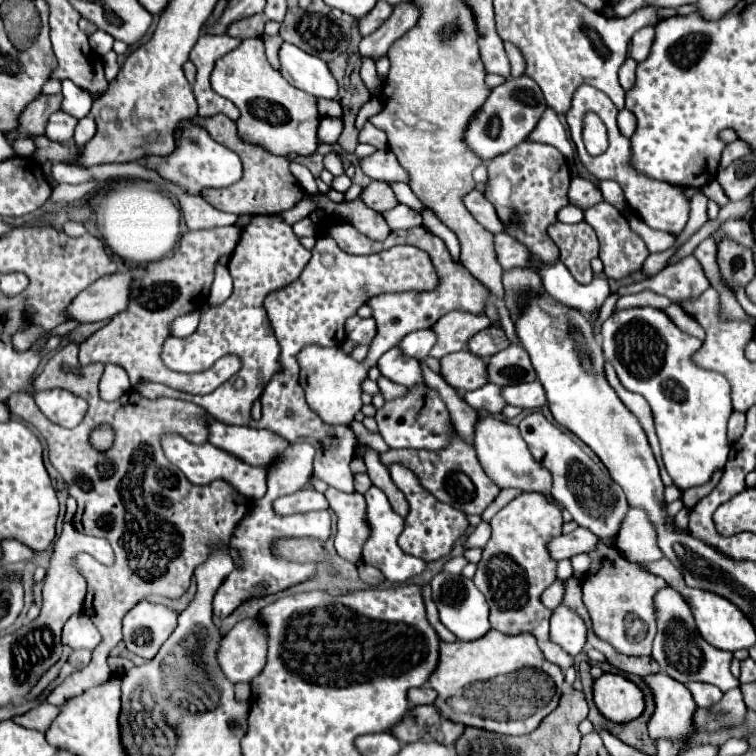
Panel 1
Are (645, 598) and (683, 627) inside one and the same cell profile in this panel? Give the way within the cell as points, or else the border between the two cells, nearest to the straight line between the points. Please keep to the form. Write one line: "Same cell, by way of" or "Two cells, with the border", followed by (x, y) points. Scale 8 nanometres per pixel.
Two cells, with the border (652, 656), (652, 644), (656, 639), (658, 631), (655, 595), (661, 589), (668, 586)

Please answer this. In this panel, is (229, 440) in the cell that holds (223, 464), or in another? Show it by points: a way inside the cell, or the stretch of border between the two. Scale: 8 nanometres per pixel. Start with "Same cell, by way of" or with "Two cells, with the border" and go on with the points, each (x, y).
Two cells, with the border (208, 442), (218, 448), (218, 450), (234, 455), (234, 458), (241, 460), (243, 463), (265, 466)

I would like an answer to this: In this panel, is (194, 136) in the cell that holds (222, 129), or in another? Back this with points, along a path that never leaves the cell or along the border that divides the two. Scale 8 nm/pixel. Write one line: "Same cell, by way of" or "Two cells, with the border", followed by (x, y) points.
Two cells, with the border (190, 120), (192, 124), (206, 129), (215, 141), (234, 151), (239, 156), (239, 159), (241, 159), (242, 164)

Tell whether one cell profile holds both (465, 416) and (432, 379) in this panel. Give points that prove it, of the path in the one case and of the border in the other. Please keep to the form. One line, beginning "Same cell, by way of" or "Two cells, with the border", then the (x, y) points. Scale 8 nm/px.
Same cell, by way of (458, 411)

